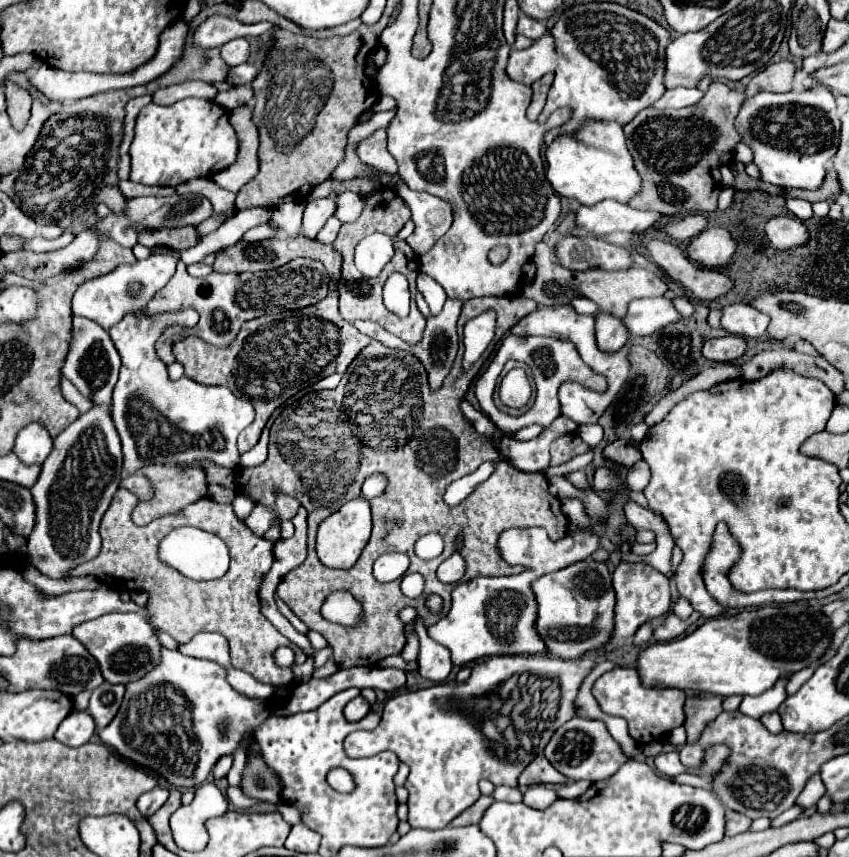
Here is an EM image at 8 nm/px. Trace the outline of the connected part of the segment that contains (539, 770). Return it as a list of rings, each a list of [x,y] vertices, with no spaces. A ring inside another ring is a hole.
[[[539,754],[525,770],[523,770],[523,774],[521,774],[521,778],[519,778],[519,784],[521,786],[531,786],[531,784],[567,784],[569,780],[563,776],[563,774],[559,774],[551,764],[549,764],[549,760],[543,756],[543,754]]]

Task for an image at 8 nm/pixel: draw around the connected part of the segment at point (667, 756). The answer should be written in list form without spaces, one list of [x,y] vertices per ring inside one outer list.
[[[663,752],[663,754],[659,754],[657,758],[655,758],[655,768],[661,772],[661,774],[665,774],[665,776],[677,776],[677,774],[681,774],[681,772],[685,772],[685,768],[683,768],[683,764],[679,762],[679,752]]]

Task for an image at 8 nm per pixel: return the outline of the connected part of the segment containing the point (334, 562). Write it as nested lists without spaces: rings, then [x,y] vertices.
[[[381,476],[367,478],[367,480],[363,482],[363,488],[361,488],[361,496],[359,496],[359,498],[355,498],[355,500],[343,504],[335,514],[331,514],[329,518],[325,518],[325,520],[321,522],[321,526],[319,526],[319,530],[317,530],[317,554],[319,554],[319,560],[321,560],[325,566],[329,566],[329,568],[351,568],[351,566],[357,562],[357,558],[359,558],[359,554],[363,552],[365,544],[369,542],[369,534],[371,534],[371,504],[369,504],[369,500],[371,500],[373,496],[379,496],[383,490],[385,490],[385,480],[383,480]]]

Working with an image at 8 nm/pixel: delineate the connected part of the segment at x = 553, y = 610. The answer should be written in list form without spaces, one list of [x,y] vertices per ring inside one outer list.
[[[593,558],[575,562],[563,570],[537,578],[531,590],[539,602],[535,630],[543,638],[549,656],[577,658],[605,646],[611,638],[615,592],[605,562],[595,562]]]

